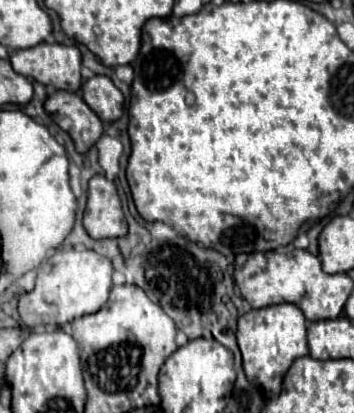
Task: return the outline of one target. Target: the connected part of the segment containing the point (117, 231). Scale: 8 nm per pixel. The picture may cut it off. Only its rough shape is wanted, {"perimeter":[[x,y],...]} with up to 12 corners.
{"perimeter":[[89,180],[83,226],[95,240],[121,238],[127,222],[117,188]]}

